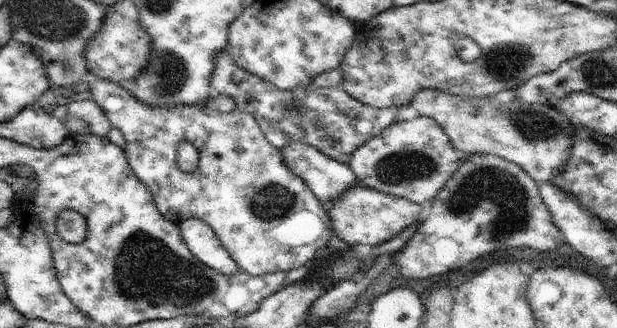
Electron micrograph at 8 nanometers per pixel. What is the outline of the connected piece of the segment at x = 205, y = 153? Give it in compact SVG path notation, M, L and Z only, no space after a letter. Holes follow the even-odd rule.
M93 73L85 78L93 100L103 109L113 127L119 128L125 138L124 151L135 176L153 195L155 206L176 225L195 217L204 220L228 250L238 267L251 276L291 272L315 259L331 236L330 218L326 204L316 199L311 189L282 161L282 154L271 144L255 117L241 109L222 113L217 109L198 108L197 105L150 107L130 94L127 86L99 79ZM182 143L191 143L199 151L197 168L184 173L178 165L178 150Z

